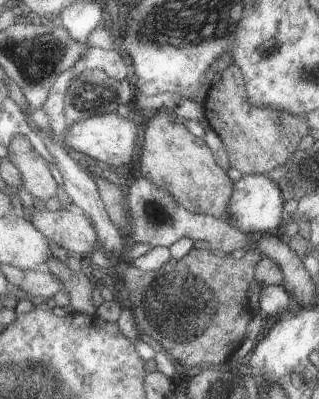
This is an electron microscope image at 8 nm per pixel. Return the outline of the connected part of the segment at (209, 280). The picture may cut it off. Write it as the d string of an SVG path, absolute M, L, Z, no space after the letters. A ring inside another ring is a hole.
M199 242L187 256L183 256L181 260L175 260L175 258L169 260L157 272L139 270L139 278L123 278L123 284L131 294L131 308L135 312L141 334L149 342L155 342L155 340L161 342L169 350L169 354L171 354L171 350L173 352L183 350L183 308L185 308L185 338L187 338L185 340L185 358L189 356L193 342L197 340L197 358L195 358L195 348L193 348L193 352L187 360L189 366L193 362L193 366L205 368L205 360L207 362L227 362L225 358L231 358L231 354L235 354L239 350L239 346L243 344L243 340L247 338L247 326L253 318L253 310L249 306L249 288L251 288L251 282L255 280L255 270L263 258L265 258L265 254L255 244L251 244L247 248L247 254L243 258L235 258L229 252L219 254L213 248L205 250L205 244ZM205 332L211 334L211 346L199 346L199 340L203 338Z

